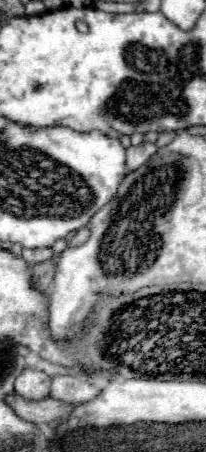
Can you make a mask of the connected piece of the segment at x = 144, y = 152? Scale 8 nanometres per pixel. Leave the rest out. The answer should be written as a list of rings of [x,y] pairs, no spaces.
[[[144,142],[140,148],[132,148],[132,146],[130,146],[128,152],[126,152],[126,168],[128,168],[128,172],[138,170],[144,162],[148,162],[148,158],[150,158],[152,154],[156,154],[156,146],[154,146],[154,144]]]

